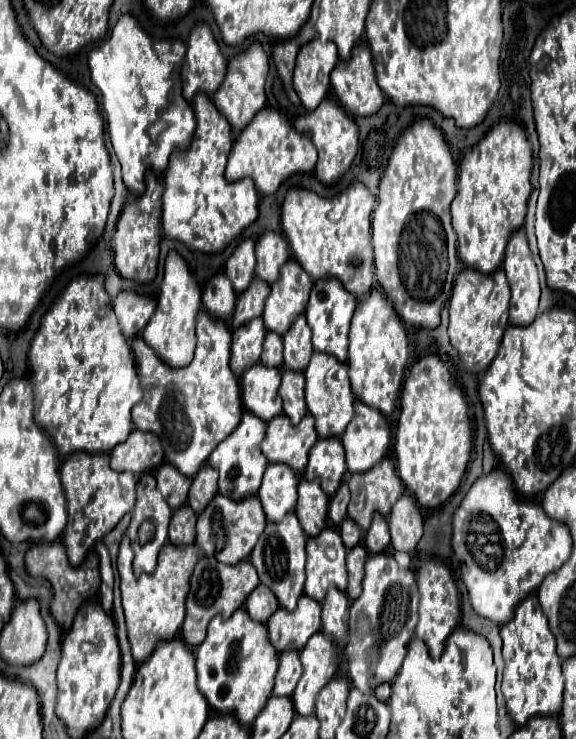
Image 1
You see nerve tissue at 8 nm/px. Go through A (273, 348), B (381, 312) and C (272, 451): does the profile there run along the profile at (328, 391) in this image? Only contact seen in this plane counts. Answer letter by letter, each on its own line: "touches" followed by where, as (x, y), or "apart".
A: apart
B: touches (349, 380)
C: touches (314, 424)

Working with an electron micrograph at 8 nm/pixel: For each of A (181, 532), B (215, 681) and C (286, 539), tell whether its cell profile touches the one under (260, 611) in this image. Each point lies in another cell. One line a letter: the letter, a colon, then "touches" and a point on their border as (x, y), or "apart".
A: apart
B: touches (252, 617)
C: touches (273, 592)

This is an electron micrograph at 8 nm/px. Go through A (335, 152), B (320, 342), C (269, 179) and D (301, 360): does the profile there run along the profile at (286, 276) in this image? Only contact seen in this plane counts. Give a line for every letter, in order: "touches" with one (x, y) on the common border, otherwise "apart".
A: apart
B: touches (308, 297)
C: apart
D: touches (292, 323)

